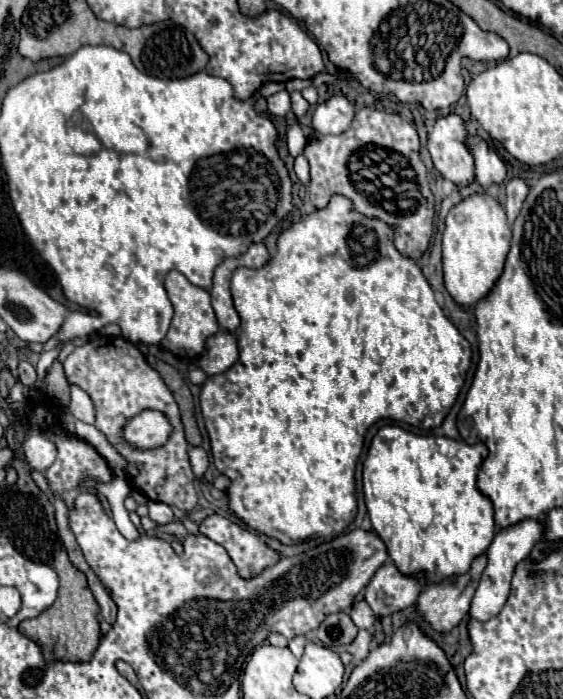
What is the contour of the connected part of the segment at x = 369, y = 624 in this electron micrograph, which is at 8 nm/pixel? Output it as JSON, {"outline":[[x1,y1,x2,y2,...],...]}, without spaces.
{"outline":[[355,601,351,609,351,619,359,629,373,629,375,623,375,613,367,605,367,601]]}

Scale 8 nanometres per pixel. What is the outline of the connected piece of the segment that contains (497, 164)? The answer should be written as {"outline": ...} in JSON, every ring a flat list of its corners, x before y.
{"outline":[[471,135,465,139,465,145,469,147,469,151,473,151,475,179,481,187,493,183,499,185,507,179,507,169,491,145,487,145,481,137,471,137]]}

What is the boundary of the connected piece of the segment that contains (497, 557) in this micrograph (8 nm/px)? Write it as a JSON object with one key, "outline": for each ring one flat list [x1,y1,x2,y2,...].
{"outline":[[525,519,525,521,517,523,517,525,499,529,497,537,493,539,493,543,487,549,487,567,485,567,481,579,479,579,479,587,477,587,475,597,471,601,471,609,469,609,471,617,477,617,479,621,487,621,487,619,495,617,503,609,503,605,505,605,505,601,509,597,509,587,511,587,511,577,513,577,515,565,519,561,523,561,525,557,529,557,531,549,543,537,543,531,545,531,545,527,539,521,533,521,533,519]]}

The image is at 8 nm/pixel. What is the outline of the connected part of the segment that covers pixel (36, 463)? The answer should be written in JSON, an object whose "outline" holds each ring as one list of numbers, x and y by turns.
{"outline":[[35,433,27,435,23,449,25,449,25,457,27,457,29,465,37,471,47,471,57,457,55,443,51,439,47,439,43,435,35,435]]}

